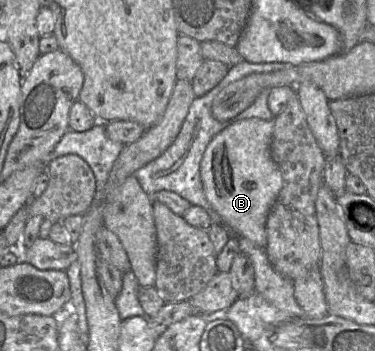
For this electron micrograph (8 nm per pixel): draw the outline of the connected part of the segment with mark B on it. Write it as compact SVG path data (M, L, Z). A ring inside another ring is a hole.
M252 117L239 120L216 134L200 164L205 195L221 216L228 232L235 232L259 247L266 247L266 222L282 188L282 173L270 155L273 120Z

